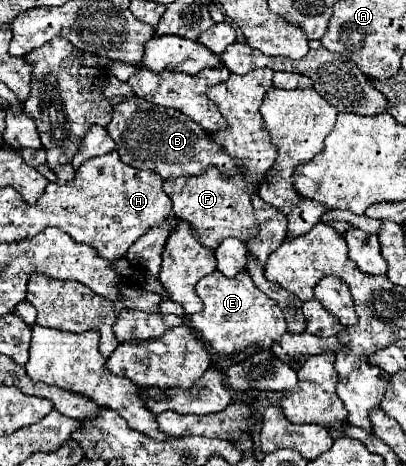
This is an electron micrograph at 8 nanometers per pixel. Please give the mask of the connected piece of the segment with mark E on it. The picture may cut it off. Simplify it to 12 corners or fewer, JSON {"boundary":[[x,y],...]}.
{"boundary":[[247,271],[195,289],[191,327],[219,355],[269,347],[283,311]]}

